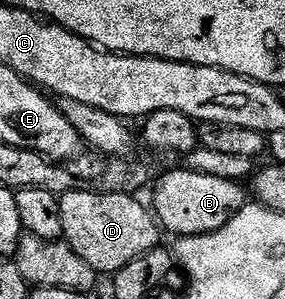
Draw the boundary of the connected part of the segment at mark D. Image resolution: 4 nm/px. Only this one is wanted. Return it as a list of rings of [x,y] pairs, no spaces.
[[[75,188],[58,198],[60,220],[64,220],[62,238],[102,276],[113,276],[124,264],[159,245],[157,217],[129,194],[104,194],[97,189]]]

